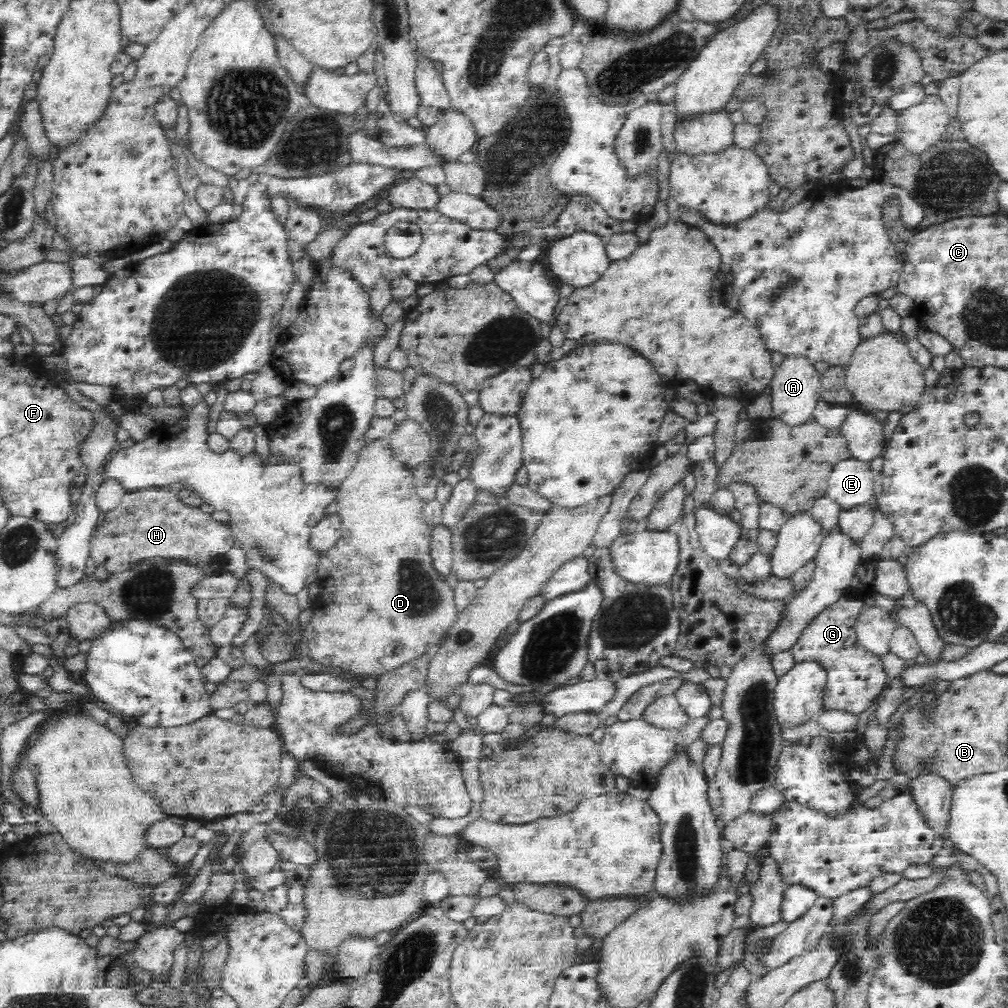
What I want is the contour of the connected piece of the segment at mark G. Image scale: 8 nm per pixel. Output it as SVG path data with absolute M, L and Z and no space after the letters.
M843 595L838 602L825 607L803 629L790 650L794 660L816 659L828 671L824 706L827 710L844 710L856 714L864 712L882 694L886 686L887 674L879 656L874 656L857 642L854 624L864 601Z

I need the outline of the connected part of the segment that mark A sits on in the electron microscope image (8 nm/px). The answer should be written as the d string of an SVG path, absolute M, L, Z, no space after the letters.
M786 356L784 362L775 367L770 382L772 389L771 405L774 417L782 419L790 426L804 424L804 422L812 418L816 403L821 399L819 395L821 374L816 372L814 365L806 356Z

